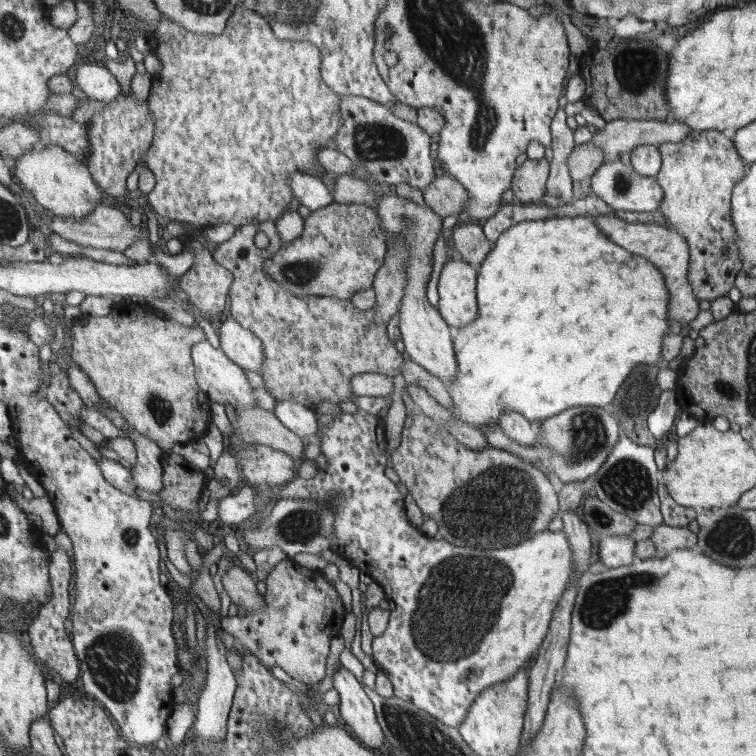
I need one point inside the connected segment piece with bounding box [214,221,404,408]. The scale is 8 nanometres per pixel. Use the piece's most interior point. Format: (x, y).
(313, 346)

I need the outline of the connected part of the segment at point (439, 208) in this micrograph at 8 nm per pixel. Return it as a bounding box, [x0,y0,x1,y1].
[421,174,470,218]

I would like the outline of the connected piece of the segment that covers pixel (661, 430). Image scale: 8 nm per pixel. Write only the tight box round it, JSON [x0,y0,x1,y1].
[648,389,681,442]

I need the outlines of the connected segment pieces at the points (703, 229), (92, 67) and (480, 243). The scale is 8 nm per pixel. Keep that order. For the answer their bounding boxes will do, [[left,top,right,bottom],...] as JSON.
[[655,130,746,301],[75,63,122,103],[452,223,493,268]]

